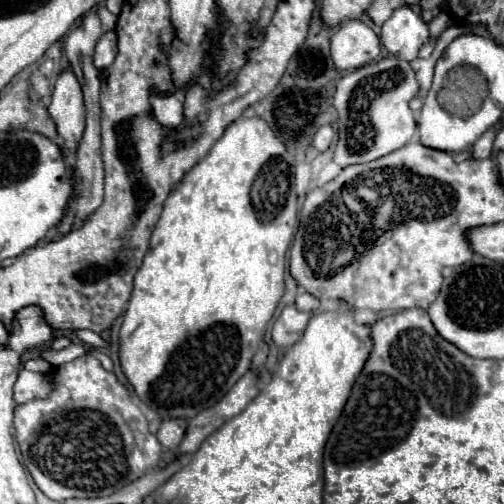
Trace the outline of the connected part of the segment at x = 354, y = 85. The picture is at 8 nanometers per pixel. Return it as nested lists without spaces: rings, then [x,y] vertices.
[[[383,58],[345,74],[337,82],[333,106],[339,114],[339,140],[335,162],[339,166],[377,160],[415,138],[415,118],[409,108],[411,98],[419,96],[419,84],[407,60]]]

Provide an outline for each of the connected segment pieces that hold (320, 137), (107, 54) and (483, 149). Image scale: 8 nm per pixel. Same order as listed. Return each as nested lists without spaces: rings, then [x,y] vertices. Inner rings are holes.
[[[321,126],[319,130],[317,130],[317,134],[315,134],[315,138],[313,138],[313,146],[315,146],[315,150],[319,150],[319,152],[325,152],[329,146],[331,146],[331,142],[333,142],[333,128],[331,126]]]
[[[107,32],[99,38],[97,46],[95,46],[95,54],[93,54],[93,64],[97,70],[105,70],[111,62],[113,56],[117,54],[117,34],[115,32]]]
[[[489,128],[489,130],[475,142],[475,146],[473,146],[473,158],[485,158],[485,156],[491,156],[493,138],[495,138],[495,134],[493,134],[491,128]]]

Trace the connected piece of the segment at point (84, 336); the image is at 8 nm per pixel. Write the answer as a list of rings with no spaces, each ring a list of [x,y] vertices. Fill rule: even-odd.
[[[77,330],[75,332],[85,344],[89,344],[89,346],[93,346],[93,348],[103,348],[103,346],[107,346],[107,342],[99,336],[99,334],[95,334],[95,332],[91,332],[91,330]]]

